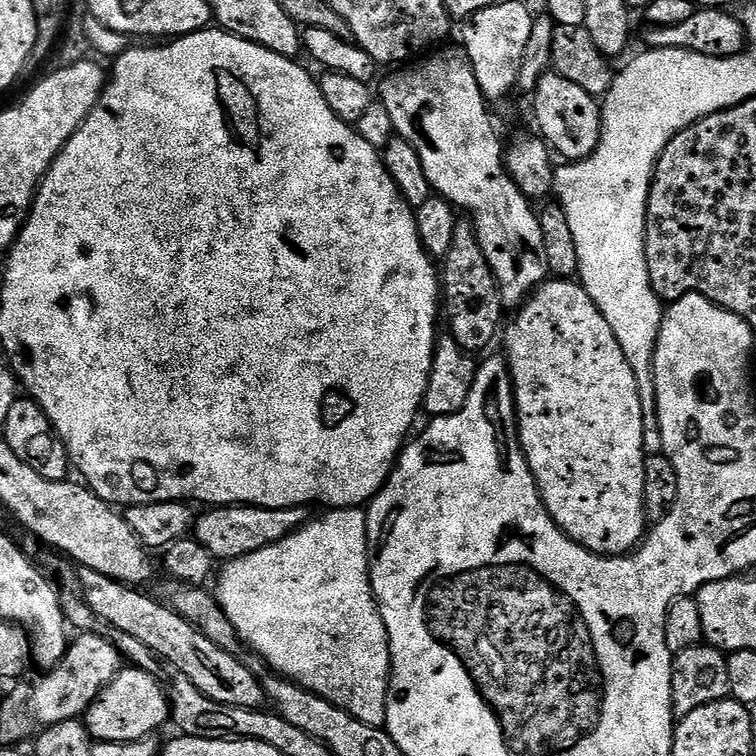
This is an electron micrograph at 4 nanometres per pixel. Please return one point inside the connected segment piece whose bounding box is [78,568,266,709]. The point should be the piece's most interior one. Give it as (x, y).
(219, 674)

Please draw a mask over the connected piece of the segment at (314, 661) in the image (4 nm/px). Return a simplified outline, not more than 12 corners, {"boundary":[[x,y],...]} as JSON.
{"boundary":[[368,514],[227,561],[214,595],[273,673],[384,728]]}

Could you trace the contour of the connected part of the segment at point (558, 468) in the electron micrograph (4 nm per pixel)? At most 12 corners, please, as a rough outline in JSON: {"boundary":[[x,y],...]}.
{"boundary":[[583,284],[502,336],[520,445],[556,525],[646,536],[638,382]]}

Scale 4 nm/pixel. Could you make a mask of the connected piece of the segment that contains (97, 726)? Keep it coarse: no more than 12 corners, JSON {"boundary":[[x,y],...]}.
{"boundary":[[121,667],[82,717],[93,741],[133,744],[170,720],[164,685]]}

